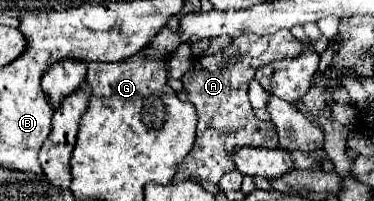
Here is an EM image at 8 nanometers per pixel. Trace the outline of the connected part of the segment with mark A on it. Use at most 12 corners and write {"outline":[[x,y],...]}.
{"outline":[[290,30],[244,34],[182,76],[196,142],[174,180],[218,184],[236,146],[276,148],[248,84],[262,64],[294,58]]}

